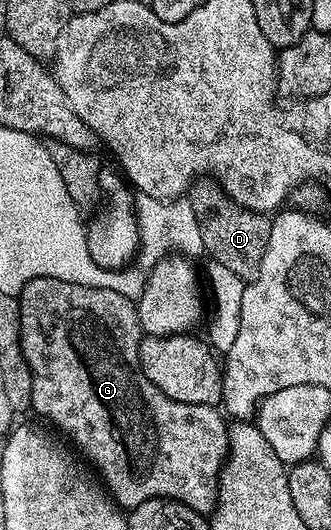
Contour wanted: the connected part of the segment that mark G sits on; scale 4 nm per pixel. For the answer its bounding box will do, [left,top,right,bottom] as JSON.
[18,277,230,514]

